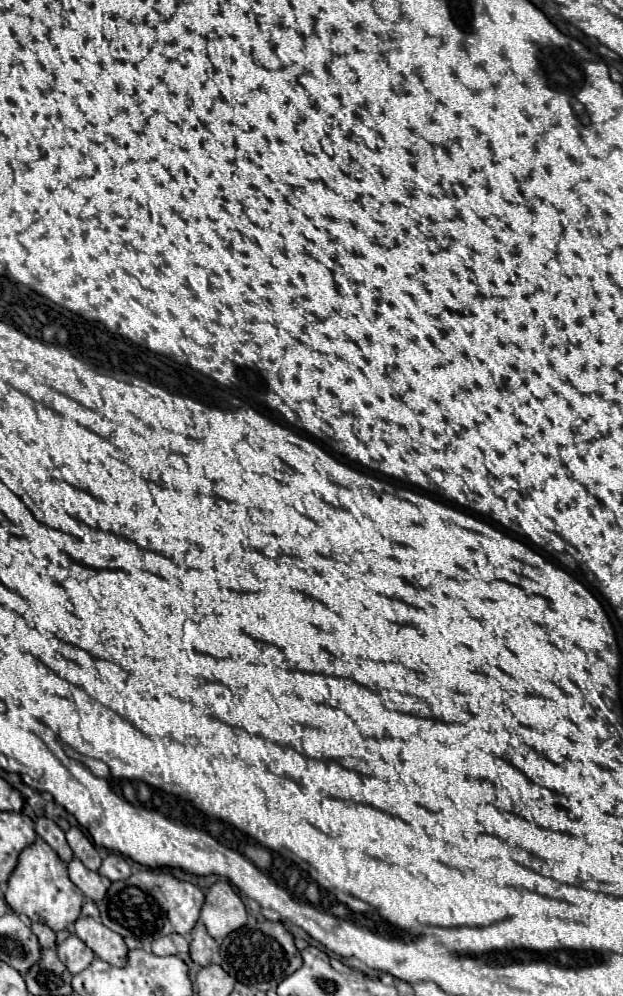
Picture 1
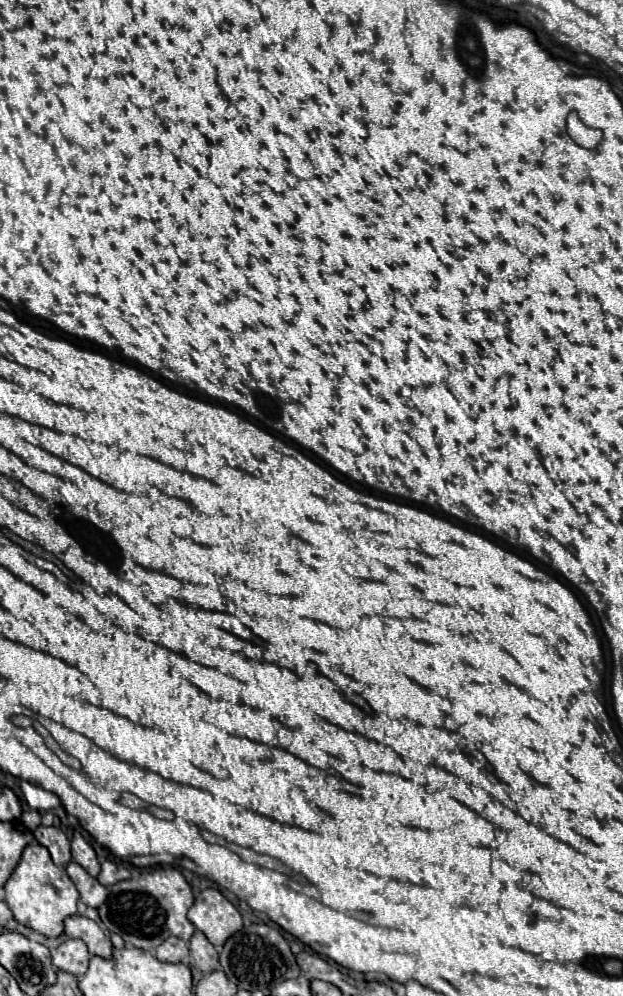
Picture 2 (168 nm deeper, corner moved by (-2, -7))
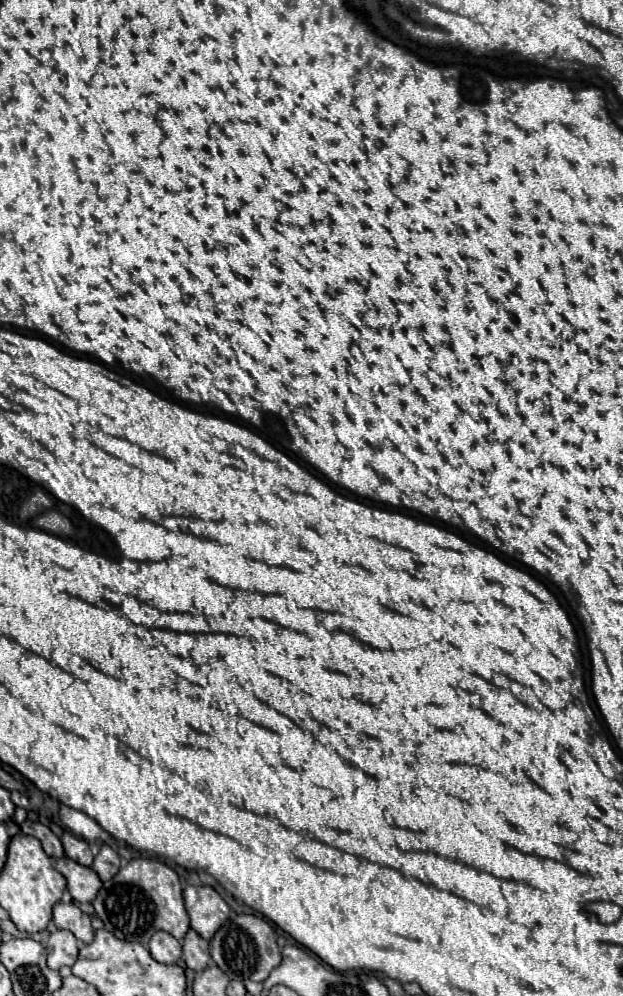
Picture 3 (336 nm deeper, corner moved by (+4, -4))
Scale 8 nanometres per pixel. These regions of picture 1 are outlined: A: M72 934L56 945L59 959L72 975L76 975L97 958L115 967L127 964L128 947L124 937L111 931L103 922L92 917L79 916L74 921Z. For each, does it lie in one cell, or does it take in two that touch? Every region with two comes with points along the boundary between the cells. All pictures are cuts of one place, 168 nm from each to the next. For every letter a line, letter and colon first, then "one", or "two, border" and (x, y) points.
A: two, border (73, 933), (85, 943), (95, 955)

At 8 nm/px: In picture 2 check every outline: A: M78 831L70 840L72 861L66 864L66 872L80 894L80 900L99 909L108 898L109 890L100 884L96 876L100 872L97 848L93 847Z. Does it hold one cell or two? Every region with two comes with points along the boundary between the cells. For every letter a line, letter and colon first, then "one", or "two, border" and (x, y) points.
A: two, border (71, 861), (78, 863), (95, 877)

